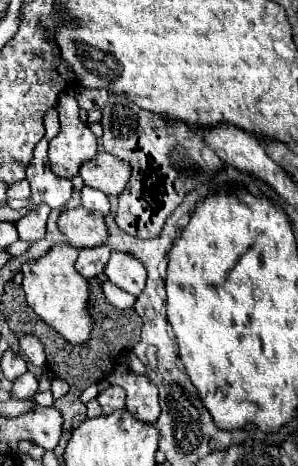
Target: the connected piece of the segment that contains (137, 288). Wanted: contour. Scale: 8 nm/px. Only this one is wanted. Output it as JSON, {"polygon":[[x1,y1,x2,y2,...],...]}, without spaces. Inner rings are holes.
{"polygon":[[111,252,111,258,105,266,105,274,117,288,133,296,139,296,143,292,147,280,147,272,143,264,127,252]]}

